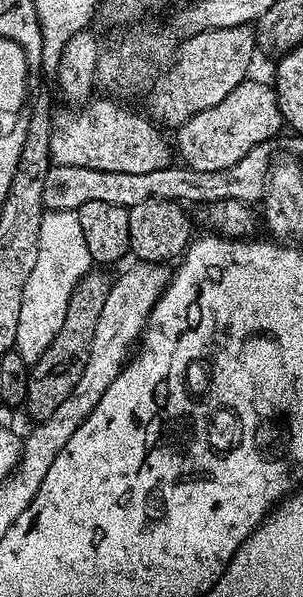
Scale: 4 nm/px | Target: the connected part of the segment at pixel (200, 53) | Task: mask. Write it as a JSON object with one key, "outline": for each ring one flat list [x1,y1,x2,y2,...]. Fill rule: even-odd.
{"outline":[[250,26,216,28,189,35,185,41,178,50,178,63,167,74,159,73,149,87,151,119,171,128,186,123,196,112,204,112,204,108,220,104,232,88,247,81,249,74,246,73,256,55,256,34]]}

